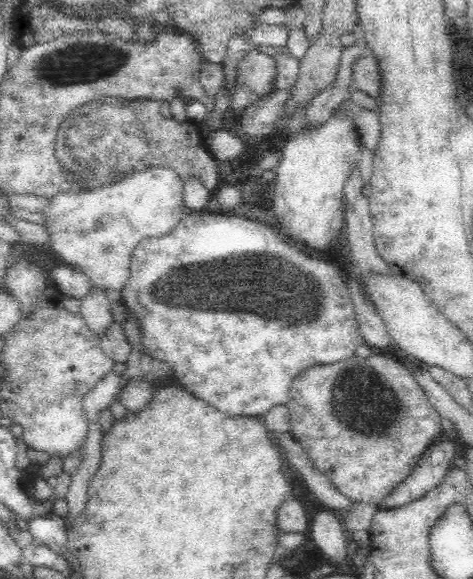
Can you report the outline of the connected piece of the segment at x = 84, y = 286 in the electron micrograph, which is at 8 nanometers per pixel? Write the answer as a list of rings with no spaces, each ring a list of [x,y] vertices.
[[[61,266],[49,272],[49,282],[61,296],[69,296],[75,300],[83,300],[91,292],[91,282],[89,278],[75,270],[73,266]]]

